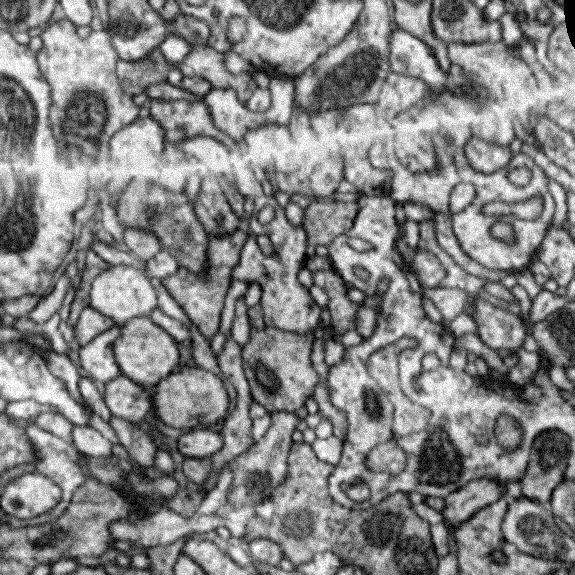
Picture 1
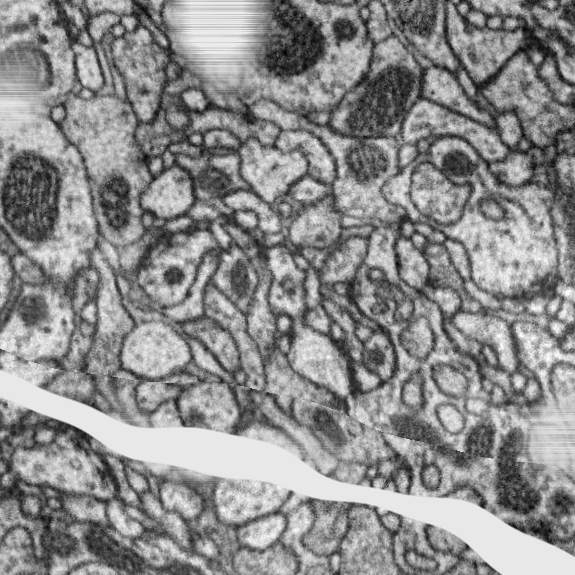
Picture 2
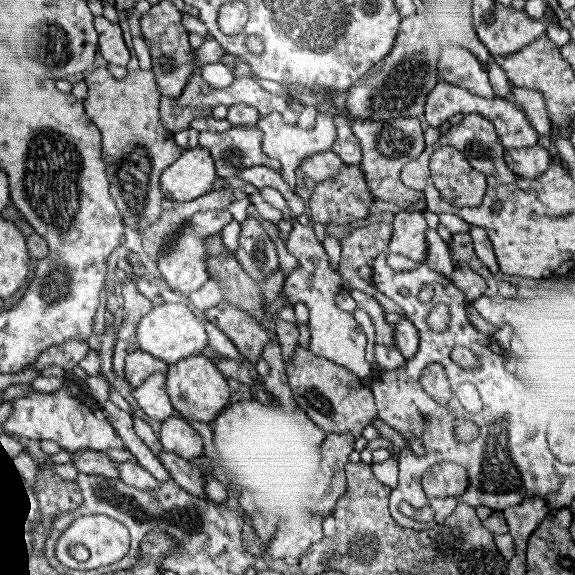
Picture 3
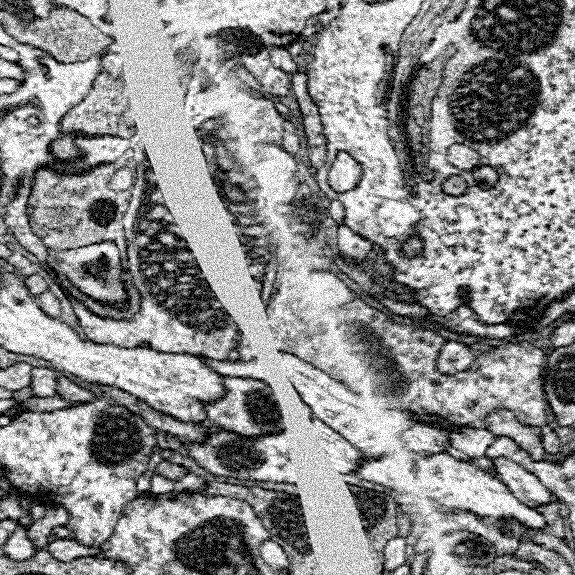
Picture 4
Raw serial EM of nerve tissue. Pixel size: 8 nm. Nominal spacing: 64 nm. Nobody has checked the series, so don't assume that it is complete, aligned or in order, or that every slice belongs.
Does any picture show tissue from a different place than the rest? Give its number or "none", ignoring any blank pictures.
4

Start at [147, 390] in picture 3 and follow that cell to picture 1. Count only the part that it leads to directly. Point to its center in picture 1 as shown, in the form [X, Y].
[97, 358]

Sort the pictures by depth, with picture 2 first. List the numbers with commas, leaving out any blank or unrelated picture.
2, 3, 1

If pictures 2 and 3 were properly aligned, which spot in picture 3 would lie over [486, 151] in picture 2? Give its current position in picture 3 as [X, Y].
[509, 137]

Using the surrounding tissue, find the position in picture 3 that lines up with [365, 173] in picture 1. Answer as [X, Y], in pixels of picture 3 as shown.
[399, 192]

